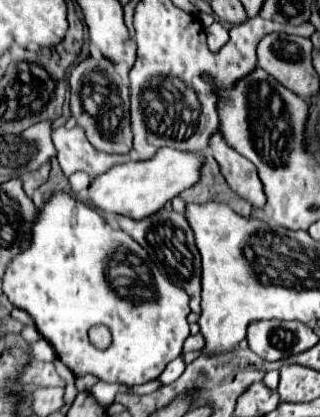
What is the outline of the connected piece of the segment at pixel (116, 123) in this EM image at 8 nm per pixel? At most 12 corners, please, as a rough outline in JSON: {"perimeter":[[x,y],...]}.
{"perimeter":[[106,57],[70,71],[70,111],[88,141],[128,153],[130,89]]}

